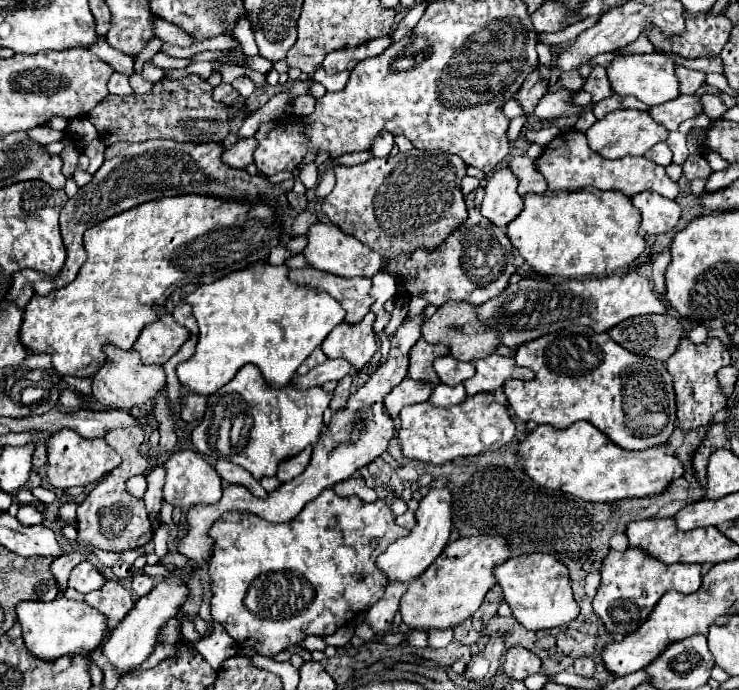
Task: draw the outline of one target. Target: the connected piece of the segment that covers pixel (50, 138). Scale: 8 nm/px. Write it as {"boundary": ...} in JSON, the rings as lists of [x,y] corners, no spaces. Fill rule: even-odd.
{"boundary":[[[42,125],[36,127],[36,129],[28,129],[26,133],[28,133],[28,137],[30,137],[32,141],[36,141],[36,143],[40,143],[40,145],[48,145],[48,143],[60,141],[60,137],[64,135],[64,133],[60,133],[60,131],[54,131],[54,129],[42,127]]]}

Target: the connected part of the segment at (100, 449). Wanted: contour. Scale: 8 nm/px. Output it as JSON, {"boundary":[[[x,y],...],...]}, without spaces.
{"boundary":[[[60,429],[46,441],[48,449],[48,483],[54,489],[70,489],[76,485],[98,483],[106,473],[120,465],[120,455],[104,439],[84,439],[72,429]]]}

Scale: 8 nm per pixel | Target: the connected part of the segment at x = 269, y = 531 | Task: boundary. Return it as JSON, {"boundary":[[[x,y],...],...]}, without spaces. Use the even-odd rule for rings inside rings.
{"boundary":[[[324,489],[324,493],[320,493],[316,499],[312,499],[296,519],[288,521],[288,523],[270,523],[254,513],[224,513],[212,527],[210,527],[210,537],[214,537],[214,555],[208,561],[208,569],[210,569],[210,581],[212,581],[212,617],[216,621],[220,621],[226,631],[230,633],[230,637],[240,643],[240,645],[250,645],[254,647],[260,655],[266,657],[276,657],[282,649],[290,647],[290,645],[298,645],[306,635],[332,635],[336,629],[340,629],[342,625],[348,625],[356,619],[356,615],[360,615],[364,609],[372,607],[382,595],[384,595],[384,577],[380,577],[380,573],[376,573],[376,557],[380,553],[386,551],[386,547],[390,543],[394,543],[396,539],[408,535],[406,529],[396,525],[396,517],[390,511],[390,507],[382,501],[374,501],[374,503],[364,503],[360,497],[352,495],[352,497],[336,497],[336,493],[332,493],[332,489]]]}

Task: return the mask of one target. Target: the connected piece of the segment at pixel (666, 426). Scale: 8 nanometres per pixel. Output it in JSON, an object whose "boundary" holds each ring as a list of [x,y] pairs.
{"boundary":[[[572,325],[520,345],[514,359],[520,367],[530,367],[536,373],[532,381],[504,383],[508,405],[524,423],[548,423],[564,429],[584,419],[630,451],[666,443],[676,427],[676,401],[666,365],[622,349],[608,333]]]}

